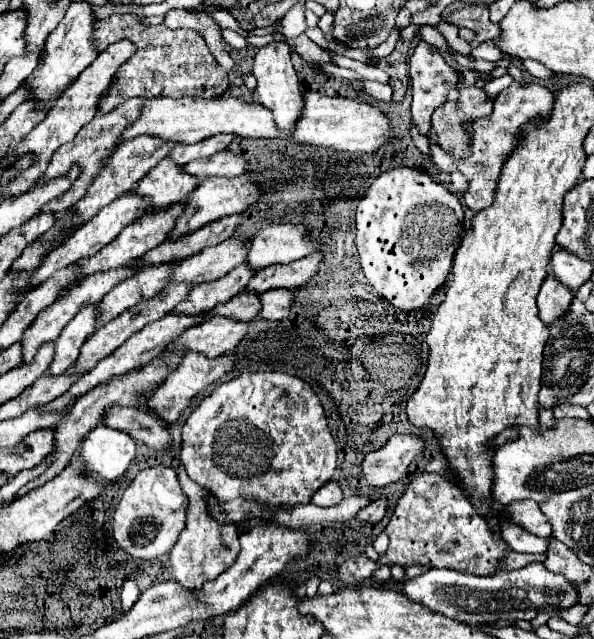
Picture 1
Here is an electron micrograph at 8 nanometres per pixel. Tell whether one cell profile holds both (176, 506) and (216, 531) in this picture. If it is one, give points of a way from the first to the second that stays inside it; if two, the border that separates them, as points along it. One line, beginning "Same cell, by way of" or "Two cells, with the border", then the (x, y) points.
Two cells, with the border (167, 557), (185, 528), (185, 513), (189, 504), (189, 498), (182, 490), (175, 470)

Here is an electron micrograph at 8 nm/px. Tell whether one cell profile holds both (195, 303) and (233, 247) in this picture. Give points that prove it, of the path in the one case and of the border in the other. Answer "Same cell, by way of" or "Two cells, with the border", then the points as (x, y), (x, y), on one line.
Two cells, with the border (193, 285), (202, 285), (204, 282), (208, 283), (223, 278), (227, 273), (230, 273), (230, 270), (247, 261)

